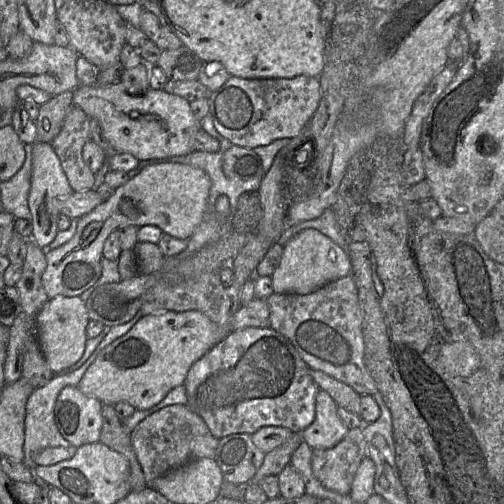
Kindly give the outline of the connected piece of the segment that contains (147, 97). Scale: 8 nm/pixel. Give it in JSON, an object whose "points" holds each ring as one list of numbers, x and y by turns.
{"points":[[122,81,111,85,79,86,73,91,73,105,96,119,114,150,129,153,138,160,185,156,192,152,194,134,201,128,190,102,164,89,152,89,141,95,129,94]]}

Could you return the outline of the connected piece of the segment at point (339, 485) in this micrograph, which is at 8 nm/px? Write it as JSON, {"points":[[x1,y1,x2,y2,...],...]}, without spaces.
{"points":[[350,429,334,447,313,449,313,475,327,489,349,494,361,460,367,456,367,443,362,429]]}

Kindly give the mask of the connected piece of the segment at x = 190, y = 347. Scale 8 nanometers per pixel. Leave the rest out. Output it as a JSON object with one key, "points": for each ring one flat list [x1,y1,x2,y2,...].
{"points":[[254,298,247,304,242,304,234,314,231,322,222,326,212,322,197,310,166,311,143,316,126,334,117,338,97,355,84,373,78,388,83,394,97,398,102,403,115,405,118,402,127,402,135,409,151,409,171,389,183,385,192,364,209,349,231,332,246,327,269,327,269,307,266,300]]}

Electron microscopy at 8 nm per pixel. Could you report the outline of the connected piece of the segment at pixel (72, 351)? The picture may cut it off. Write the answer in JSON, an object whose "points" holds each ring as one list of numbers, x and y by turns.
{"points":[[80,296,49,298,37,313,34,332,46,362,53,372,69,369,80,361,88,338,86,331,89,320,86,303]]}

